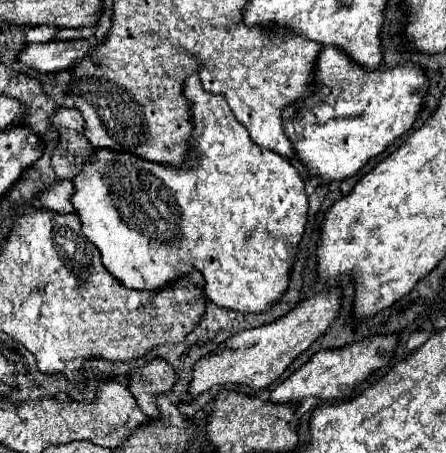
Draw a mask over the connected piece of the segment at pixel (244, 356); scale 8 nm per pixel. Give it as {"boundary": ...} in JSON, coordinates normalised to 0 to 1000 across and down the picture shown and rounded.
{"boundary":[[[762,640],[722,645],[691,662],[677,662],[664,680],[655,680],[646,693],[605,715],[534,733],[525,746],[511,746],[484,773],[475,773],[466,786],[453,786],[435,804],[422,874],[439,879],[475,852],[556,852],[565,861],[587,861],[605,852],[668,781],[677,781],[717,737],[731,733],[735,715],[753,702],[758,684]]]}

